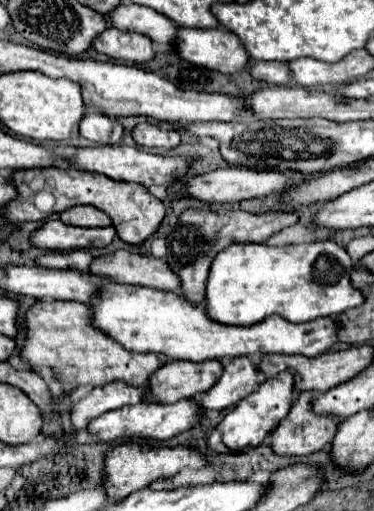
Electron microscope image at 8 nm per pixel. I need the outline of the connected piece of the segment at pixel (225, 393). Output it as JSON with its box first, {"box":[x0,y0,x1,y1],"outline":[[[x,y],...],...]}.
{"box":[199,356,263,414],"outline":[[[237,356],[223,368],[219,382],[209,392],[199,396],[199,404],[205,414],[211,410],[219,412],[227,406],[235,406],[239,400],[249,396],[261,380],[263,376],[257,364],[249,356]]]}

